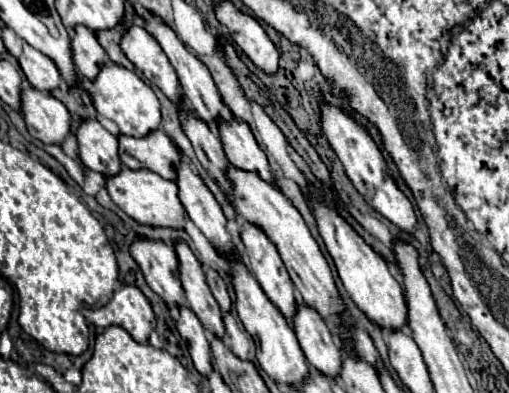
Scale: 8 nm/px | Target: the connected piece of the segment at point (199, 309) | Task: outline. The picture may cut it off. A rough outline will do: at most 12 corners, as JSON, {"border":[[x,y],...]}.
{"border":[[184,242],[174,250],[188,308],[210,334],[224,338],[222,310],[202,264]]}

